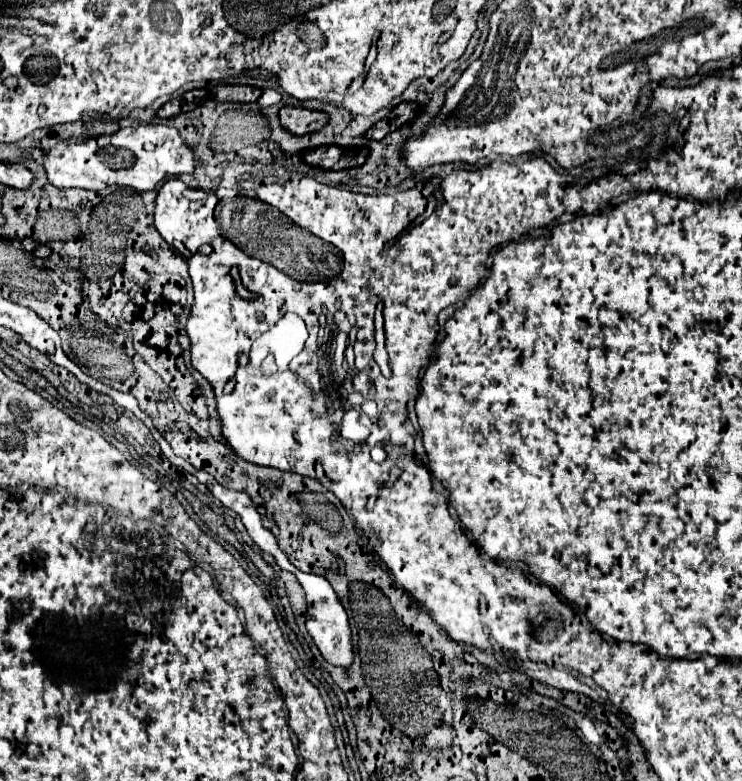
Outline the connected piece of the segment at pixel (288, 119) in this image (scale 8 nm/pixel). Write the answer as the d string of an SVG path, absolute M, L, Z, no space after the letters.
M283 106L279 110L279 116L281 116L281 126L295 136L317 132L327 124L327 116L323 112L313 112L295 106Z

